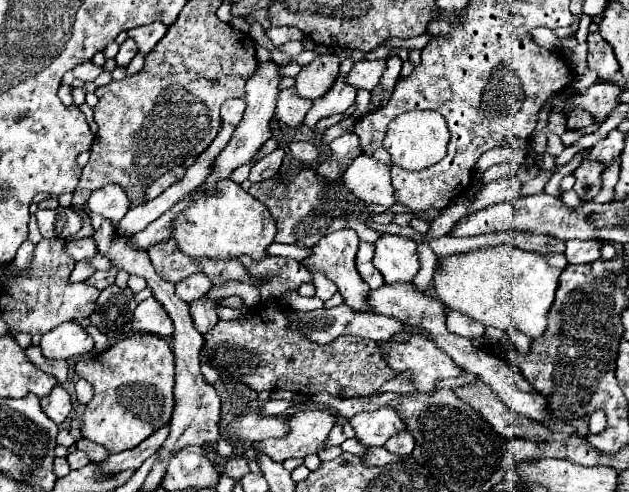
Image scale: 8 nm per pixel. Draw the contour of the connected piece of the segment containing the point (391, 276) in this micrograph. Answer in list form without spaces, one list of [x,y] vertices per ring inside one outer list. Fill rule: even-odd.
[[[383,234],[375,248],[373,264],[383,274],[387,284],[413,284],[421,268],[417,242],[399,234]]]

